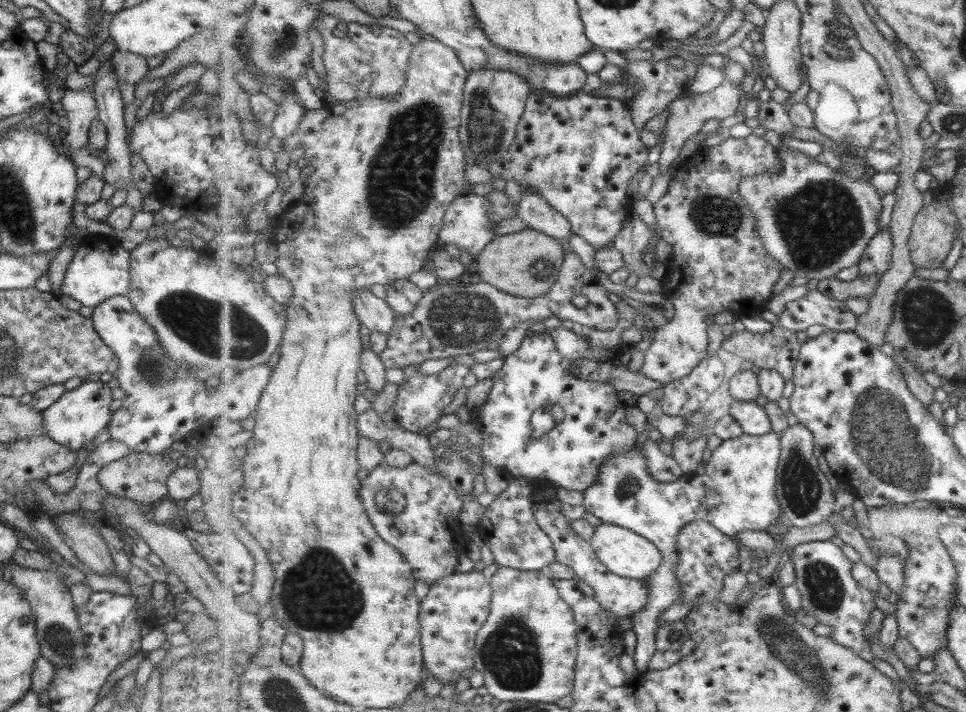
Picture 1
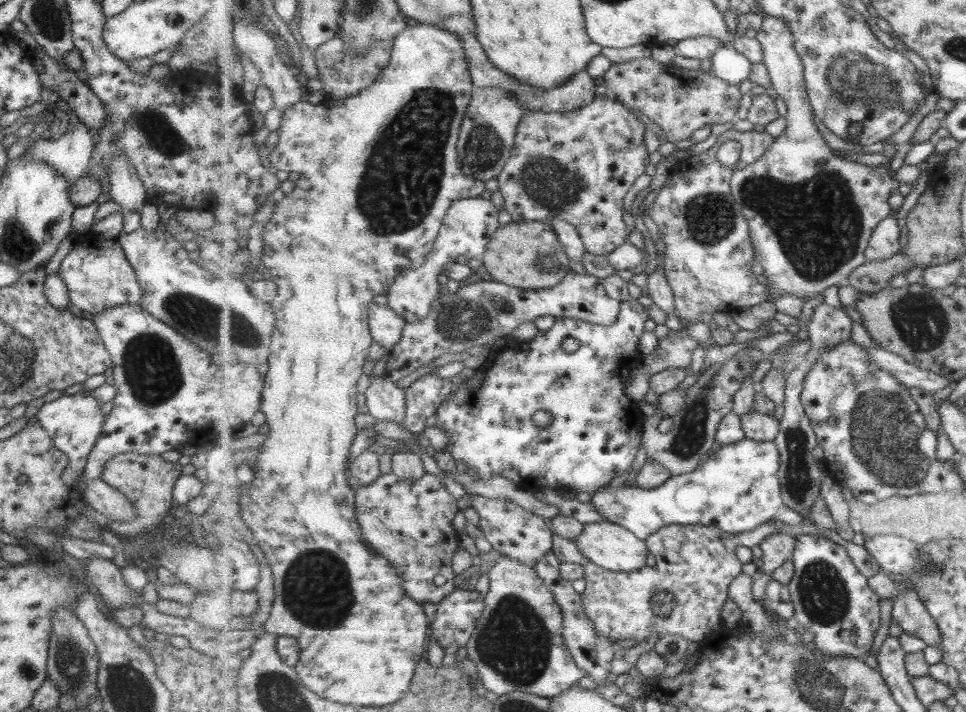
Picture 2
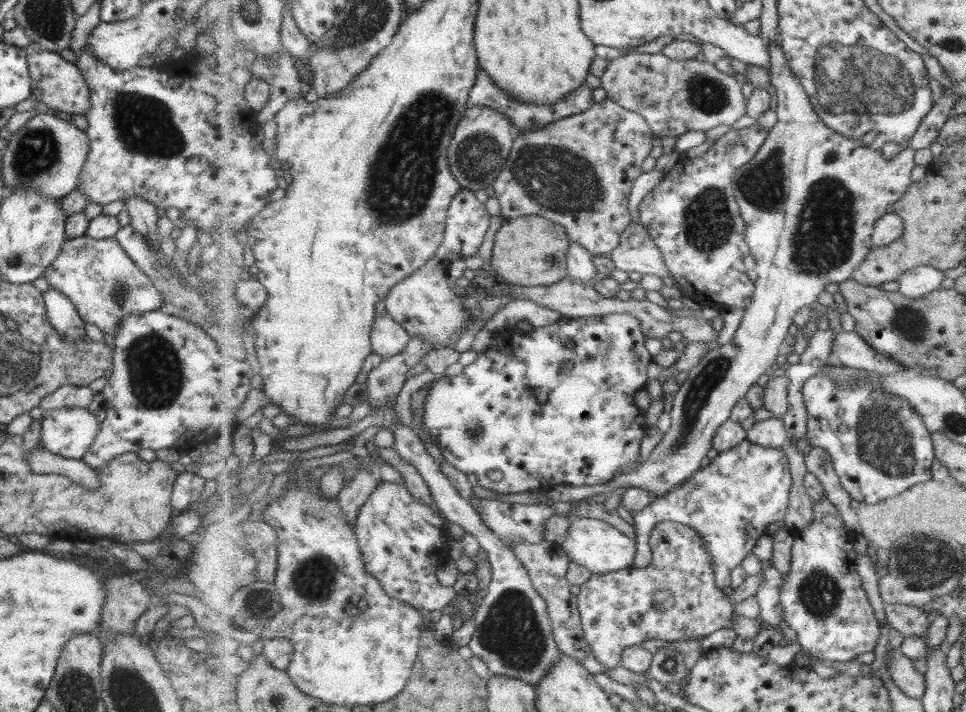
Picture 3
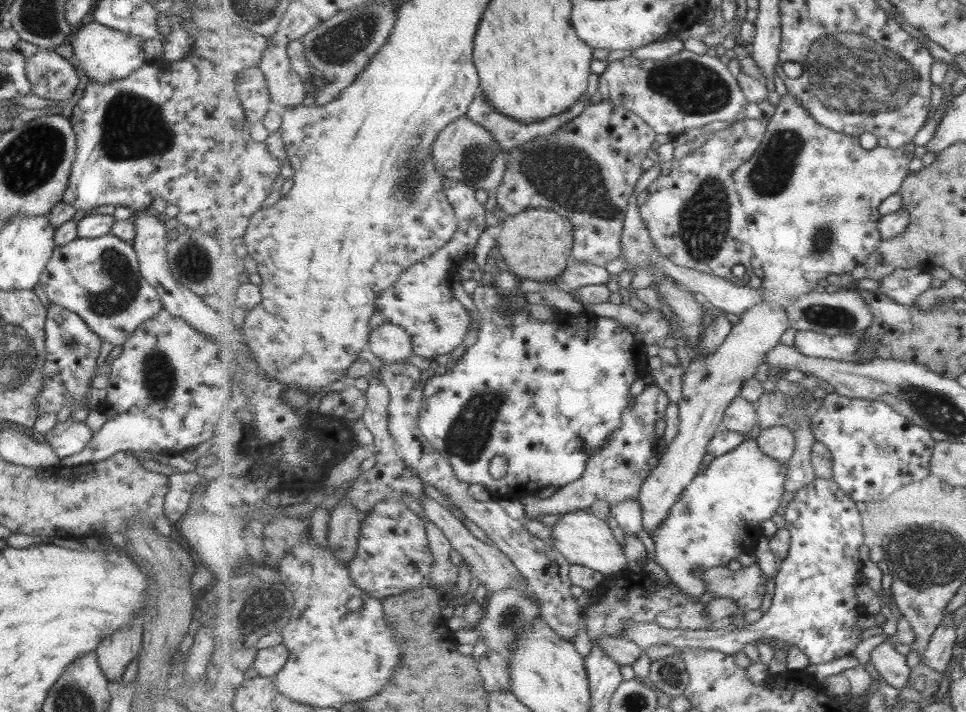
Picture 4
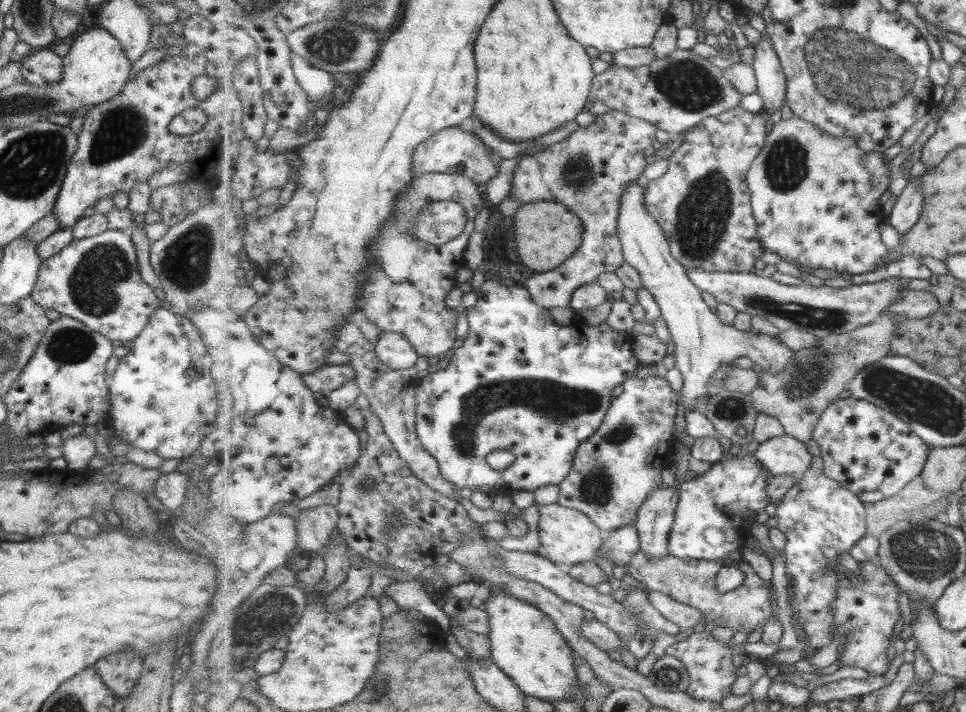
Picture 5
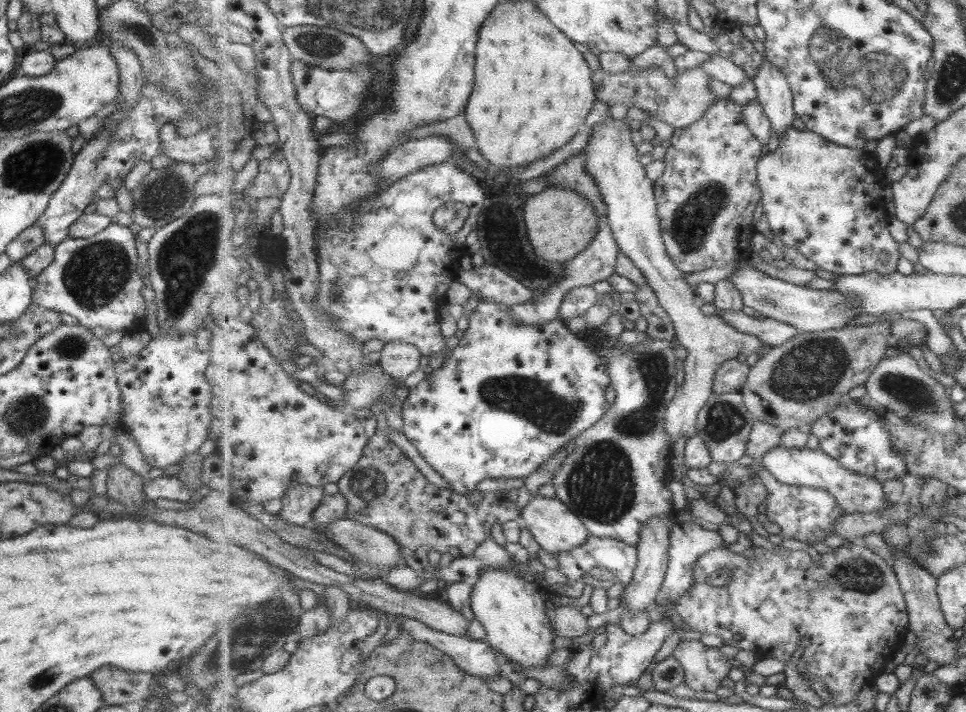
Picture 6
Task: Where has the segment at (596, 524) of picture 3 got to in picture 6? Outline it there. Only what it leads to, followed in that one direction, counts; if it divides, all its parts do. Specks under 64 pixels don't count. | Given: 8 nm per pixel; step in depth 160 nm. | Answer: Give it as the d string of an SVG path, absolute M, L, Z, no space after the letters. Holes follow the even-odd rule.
M537 494L522 510L518 520L524 528L531 532L536 542L552 555L560 554L560 552L569 552L570 550L574 550L574 548L583 546L591 536L586 528L586 524L578 513L569 508L556 496L548 498Z

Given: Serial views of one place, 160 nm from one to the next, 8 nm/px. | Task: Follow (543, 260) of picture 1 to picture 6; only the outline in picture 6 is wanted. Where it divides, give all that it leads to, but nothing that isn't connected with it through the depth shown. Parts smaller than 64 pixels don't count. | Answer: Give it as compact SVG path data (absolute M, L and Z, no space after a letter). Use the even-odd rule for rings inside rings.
M548 186L536 195L531 195L526 204L525 222L533 242L529 252L535 250L535 258L539 260L543 258L545 261L565 264L587 250L599 230L599 215L595 205L574 190Z

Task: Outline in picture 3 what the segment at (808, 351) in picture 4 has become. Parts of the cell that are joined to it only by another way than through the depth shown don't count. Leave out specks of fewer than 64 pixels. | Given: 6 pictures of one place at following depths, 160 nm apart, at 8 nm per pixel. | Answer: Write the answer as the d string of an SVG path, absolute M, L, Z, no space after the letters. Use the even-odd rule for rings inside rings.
M855 331L837 334L832 354L836 362L851 368L872 370L877 374L895 374L899 370L907 369L893 357L877 352Z

